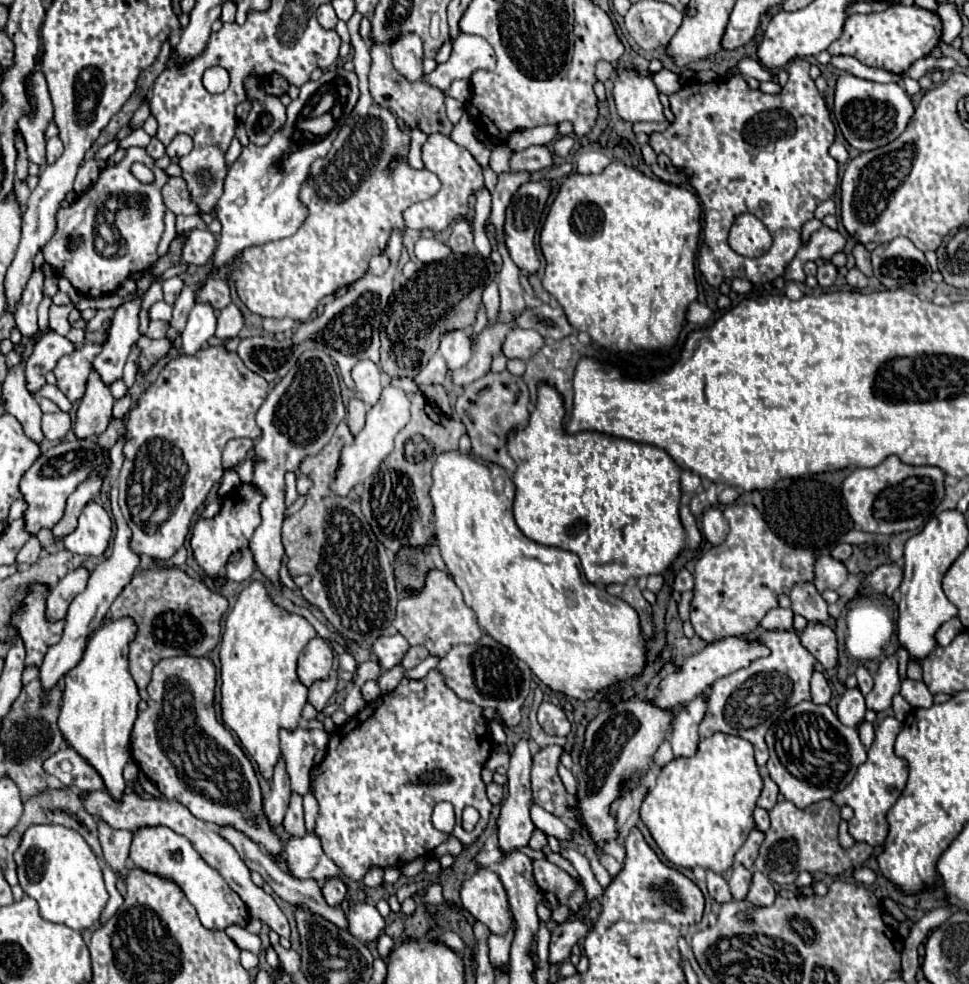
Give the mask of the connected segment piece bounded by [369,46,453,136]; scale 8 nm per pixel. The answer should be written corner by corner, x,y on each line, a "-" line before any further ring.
371,46
371,72
369,72
369,90
377,104
389,108
399,120
403,120
409,128
417,128
425,134
445,134
449,136
453,130
451,120
445,114
445,94
439,88
429,86
427,82
409,82
395,70
389,48
387,46

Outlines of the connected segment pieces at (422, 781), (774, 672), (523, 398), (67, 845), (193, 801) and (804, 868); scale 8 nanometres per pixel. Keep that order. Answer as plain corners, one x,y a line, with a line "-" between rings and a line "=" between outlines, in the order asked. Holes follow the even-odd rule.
431,670
421,680
403,678
393,692
367,704
357,716
349,718
347,724
339,726
331,734
325,760
313,784
315,798
319,802
315,830
321,838
325,854
339,866
343,876
363,880
365,872
373,866
401,868
419,856
429,856
449,838
449,834
439,832
431,822
431,812
439,802
451,802
455,806
457,824
453,836
457,836
465,846
477,840
477,836
485,830
493,808
481,780
483,764
491,754
491,734
487,732
481,712
483,710
473,706
473,702
457,698
453,690
443,684
441,674
-
467,806
473,806
481,814
471,832
467,832
461,824
461,816
=
767,630
757,636
757,642
767,646
769,656
753,660
749,666
731,672
711,684
711,694
707,698
707,712
699,726
699,736
713,736
715,732
735,734
749,740
755,746
755,760
759,766
767,764
767,744
765,732
769,726
791,706
803,700
811,700
809,680
815,666
815,656
803,648
799,634
793,630
=
489,372
477,382
463,388
461,396
455,402
455,412
467,428
471,438
471,448
483,460
497,462
509,474
515,472
515,462
507,452
507,438
511,432
519,432
527,426
529,420
529,388
521,376
503,372
=
31,826
15,852
19,884
39,902
39,914
47,922
59,922
73,930
87,930
99,922
109,900
99,860
83,836
65,826
=
209,658
161,660
147,686
149,706
137,716
131,734
133,760
167,800
181,802
199,820
239,830
283,866
283,842
265,816
257,772
215,714
215,678
=
783,800
777,802
777,806
769,814
771,828
765,834
753,866
775,884
793,884
799,872
823,872
835,876
849,868
857,868
874,853
873,847
863,842
856,842
849,850
839,846
837,828
841,816
839,806
833,800
821,800
813,806
807,806
805,810
799,810
789,800

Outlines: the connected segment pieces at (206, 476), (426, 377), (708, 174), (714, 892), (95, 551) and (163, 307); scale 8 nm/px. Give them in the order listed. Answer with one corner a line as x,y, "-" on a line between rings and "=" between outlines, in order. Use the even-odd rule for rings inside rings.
219,344
207,346
193,356
171,360
157,380
139,396
135,408
131,408
127,414
127,444
123,448
125,462
119,472
119,508
133,532
133,550
153,558
169,560
185,544
193,514
223,476
223,446
233,438
257,440
261,436
255,414
267,398
267,392
267,382
253,374
237,358
237,354
227,354
=
435,354
431,356
429,364
421,370
421,374
415,378
415,382
417,384
443,384
445,376
447,376
447,364
441,354
=
795,58
789,64
789,80
779,94
765,94
761,90
751,90
743,76
733,76
727,82
725,80
715,80
709,84
689,82
683,86
681,92
669,96
669,100
671,100
671,110
675,114
675,122
665,132
651,134
649,142
655,148
655,152
667,154
671,164
681,168
685,176
697,174
691,186
695,188
703,204
703,218
705,218
703,246
699,250
701,274
711,286
719,286
725,278
731,280
745,278
757,286
783,276
787,264
795,258
801,246
801,226
813,218
813,212
821,202
833,198
839,178
837,160
829,156
829,146
835,140
835,126
831,122
823,96
819,94
815,82
809,76
809,62
-
743,212
757,216
767,226
769,234
773,236
771,252
759,258
745,258
731,250
731,246
727,244
727,234
735,218
=
707,870
707,888
709,888
709,896
715,898
719,904
733,900
729,884
725,882
725,878
721,874
715,874
715,872
=
89,502
79,518
77,530
65,538
63,546
81,556
103,556
111,538
111,518
97,502
=
163,300
161,302
155,302
151,308
149,308
149,318
151,320
163,320
163,322
169,322
171,320
171,306
165,304

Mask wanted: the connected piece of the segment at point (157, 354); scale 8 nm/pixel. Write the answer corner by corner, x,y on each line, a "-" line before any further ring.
141,334
135,346
139,346
139,350
141,350
141,354
139,354
139,358
137,358
137,372
145,374
145,372
151,370
161,358
165,358
165,356
169,354
169,350
171,350
171,346
173,346
173,340
169,340
167,336
159,338
159,340
151,340
151,338
147,338
145,334

